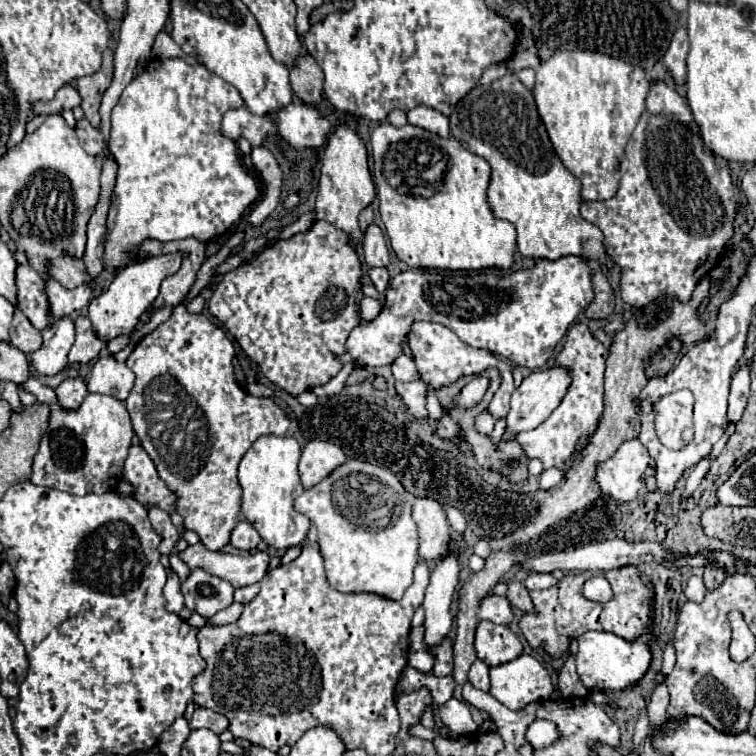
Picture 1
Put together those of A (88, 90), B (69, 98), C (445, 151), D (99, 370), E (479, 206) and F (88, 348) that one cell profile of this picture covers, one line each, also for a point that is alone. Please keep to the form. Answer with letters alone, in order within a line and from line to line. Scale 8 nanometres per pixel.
A
B
C E
D
F

